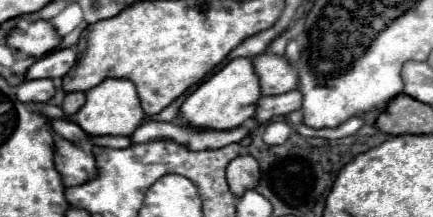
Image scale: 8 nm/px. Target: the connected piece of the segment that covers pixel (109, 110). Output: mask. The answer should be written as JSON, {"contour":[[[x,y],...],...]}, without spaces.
{"contour":[[[105,79],[97,87],[87,91],[87,101],[77,111],[75,123],[91,137],[103,137],[103,135],[127,135],[131,137],[135,129],[143,123],[143,111],[139,105],[139,97],[135,91],[135,85],[127,79]]]}

